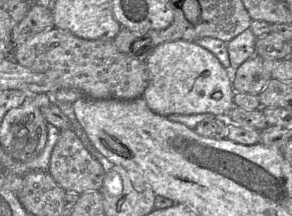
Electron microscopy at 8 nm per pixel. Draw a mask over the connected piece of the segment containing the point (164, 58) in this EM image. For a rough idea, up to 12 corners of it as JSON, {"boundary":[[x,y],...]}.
{"boundary":[[195,42],[158,45],[141,96],[154,113],[222,116],[234,89]]}

